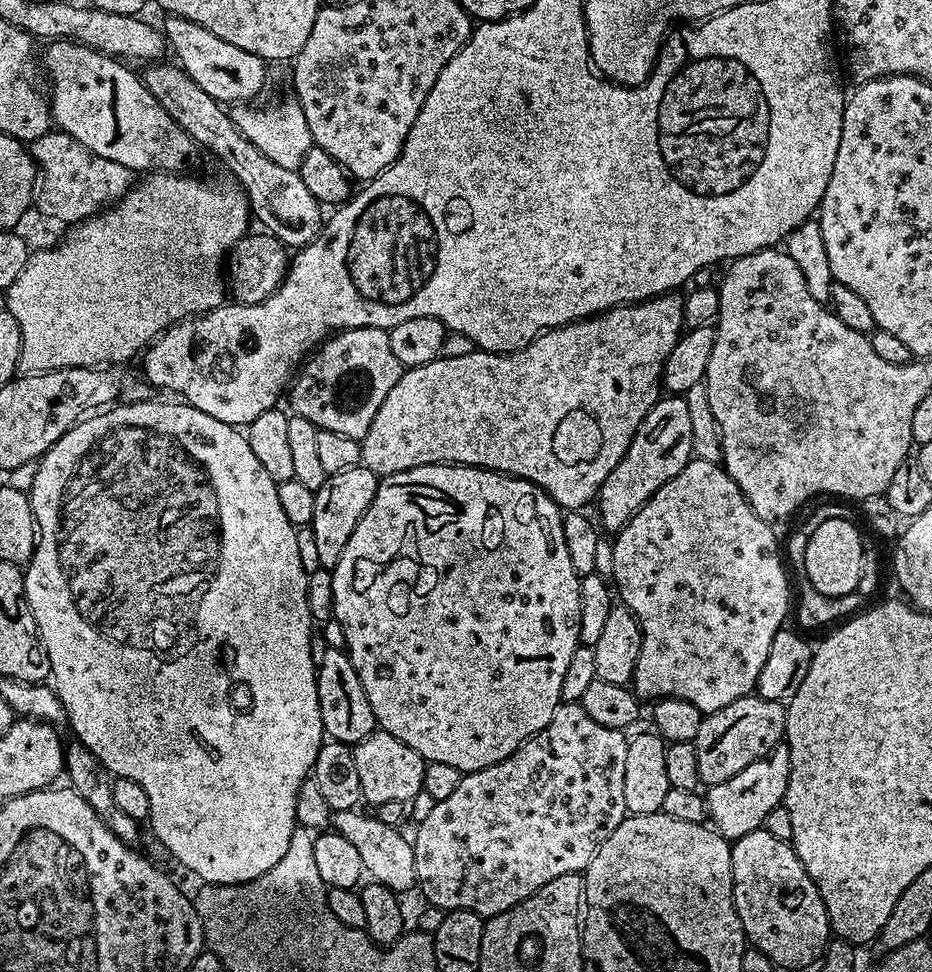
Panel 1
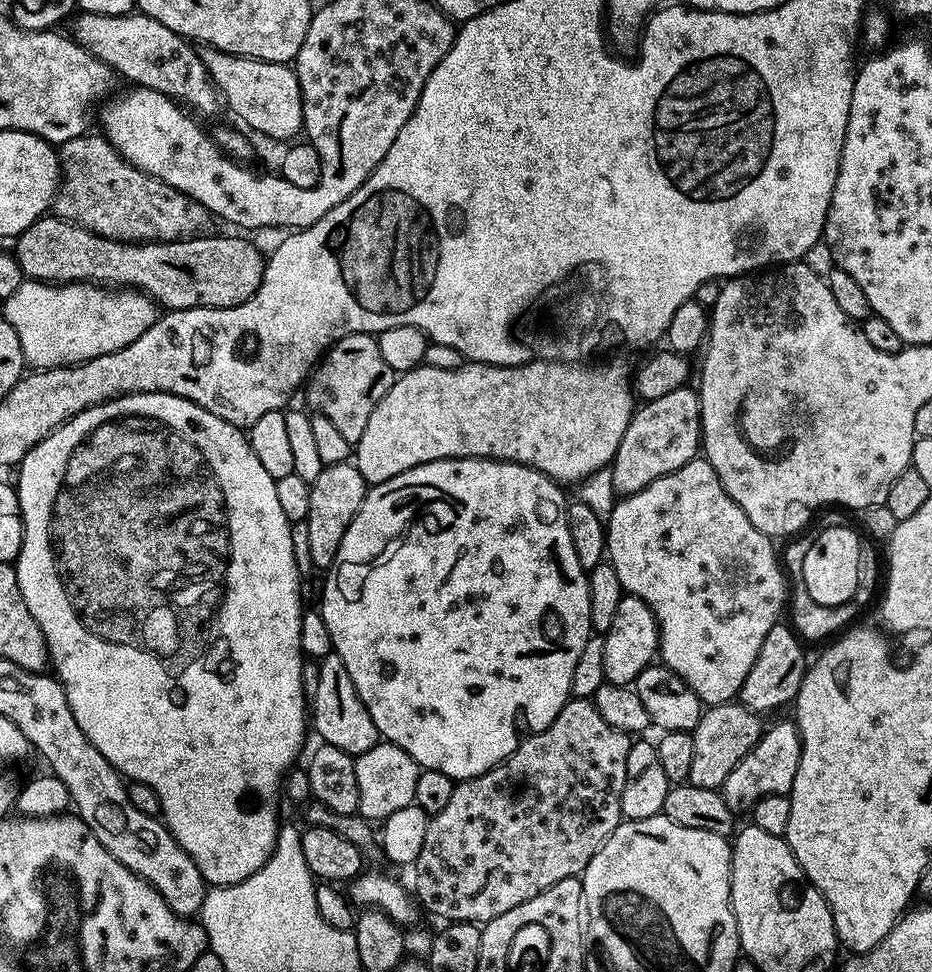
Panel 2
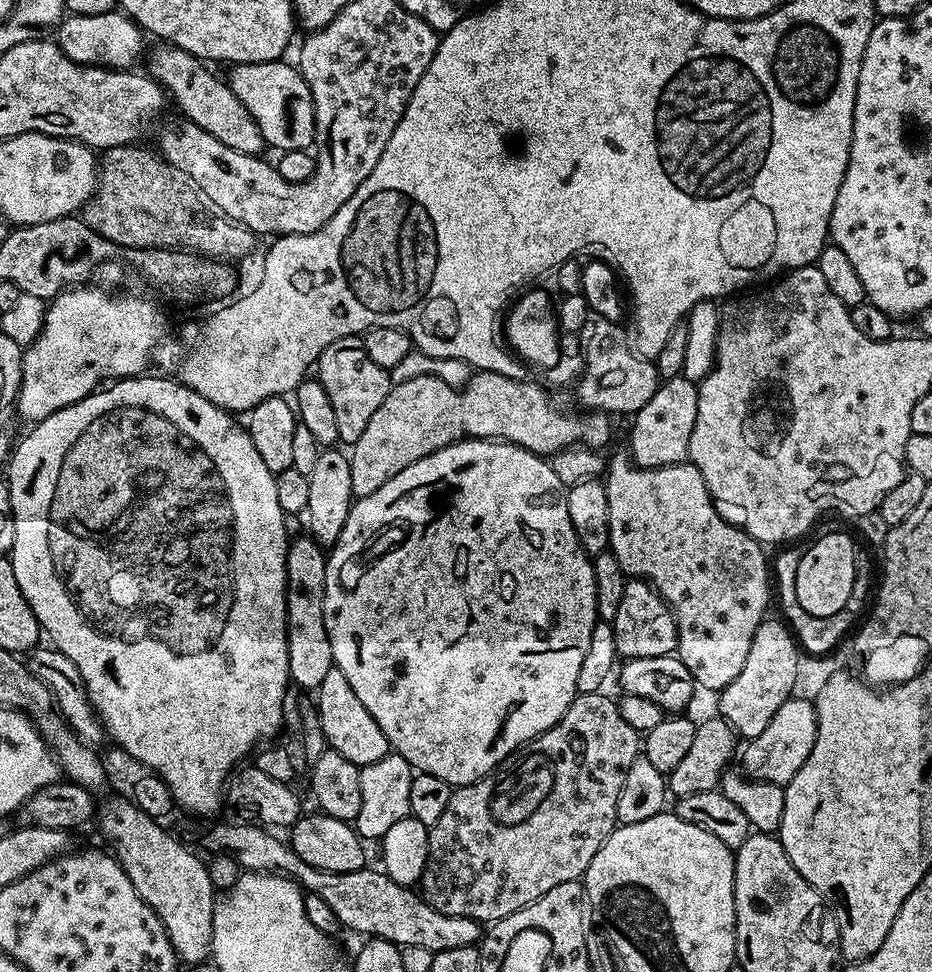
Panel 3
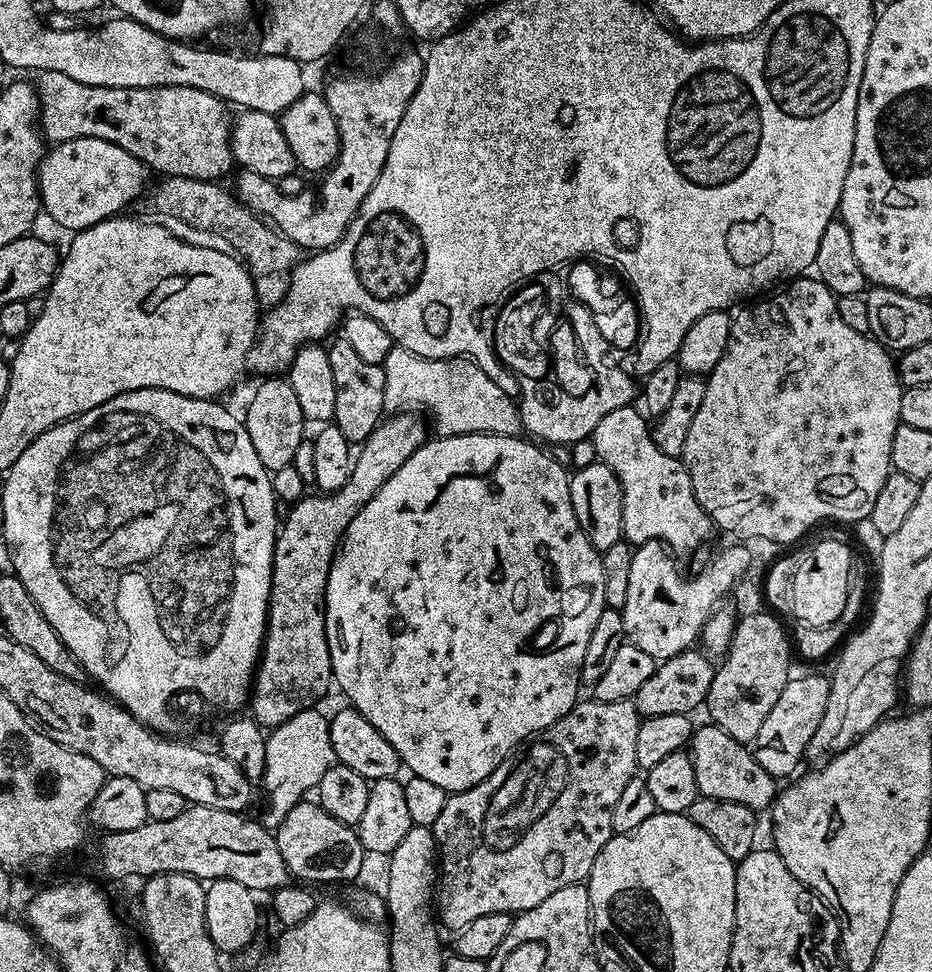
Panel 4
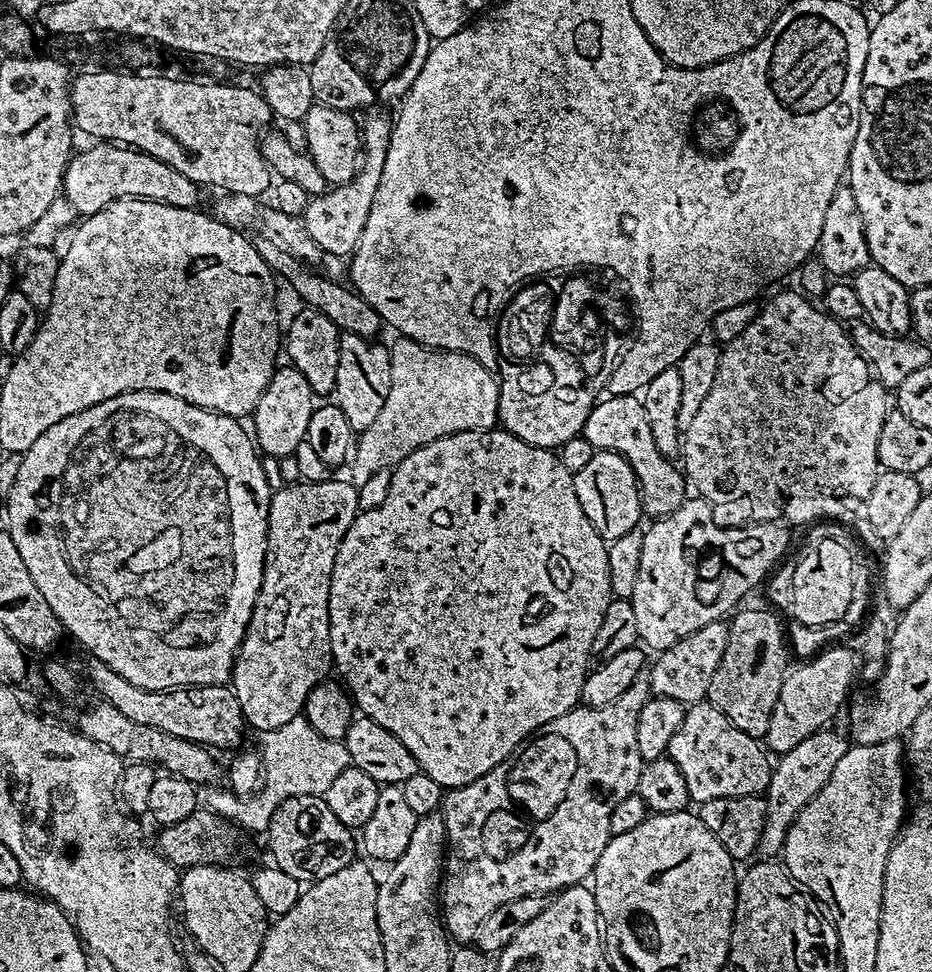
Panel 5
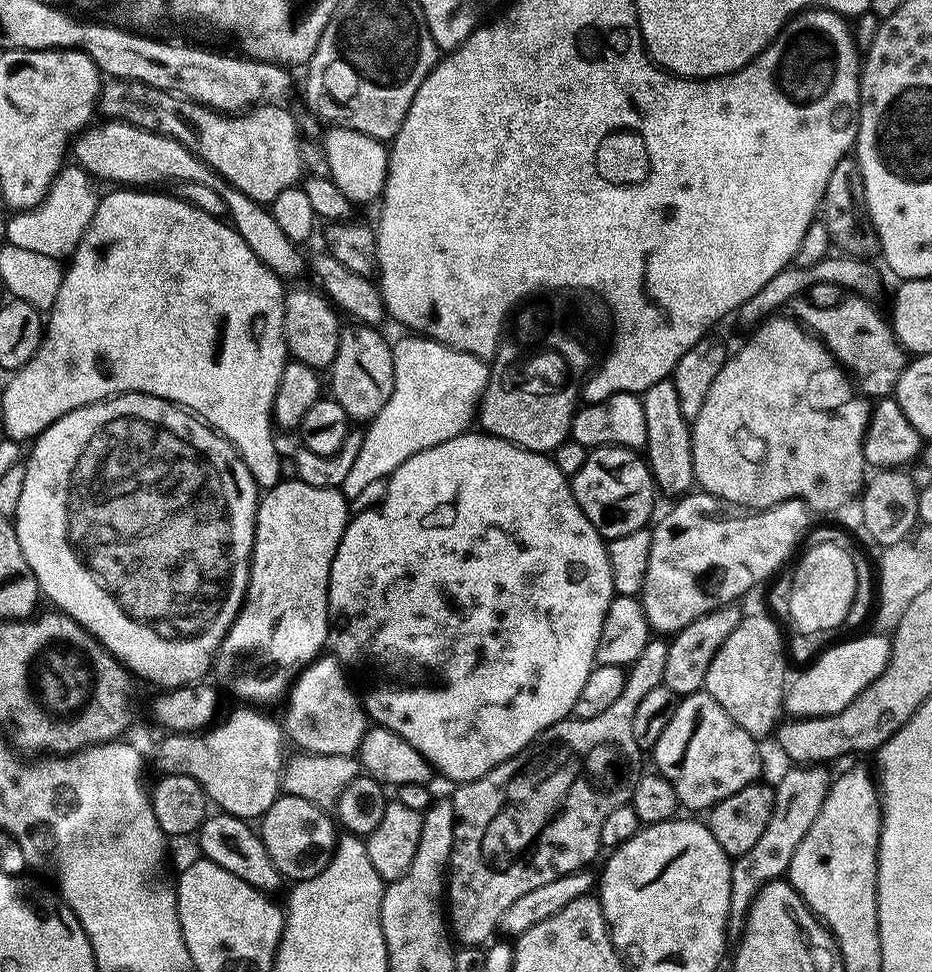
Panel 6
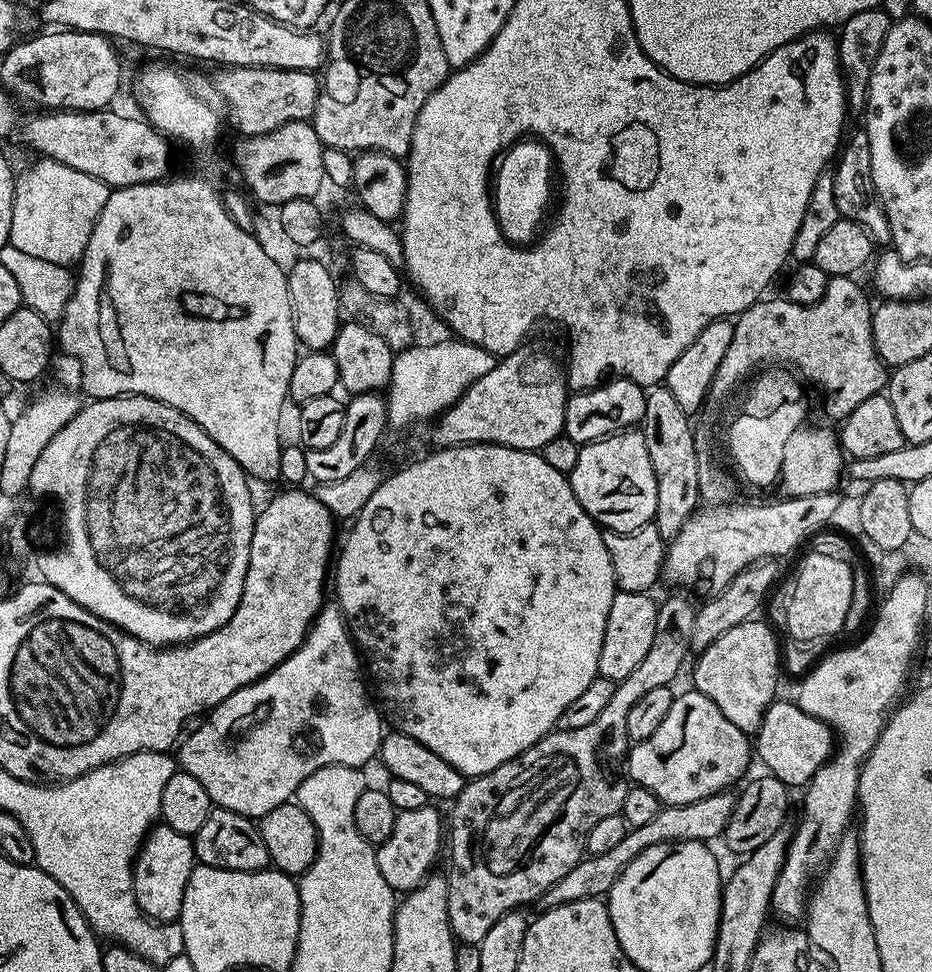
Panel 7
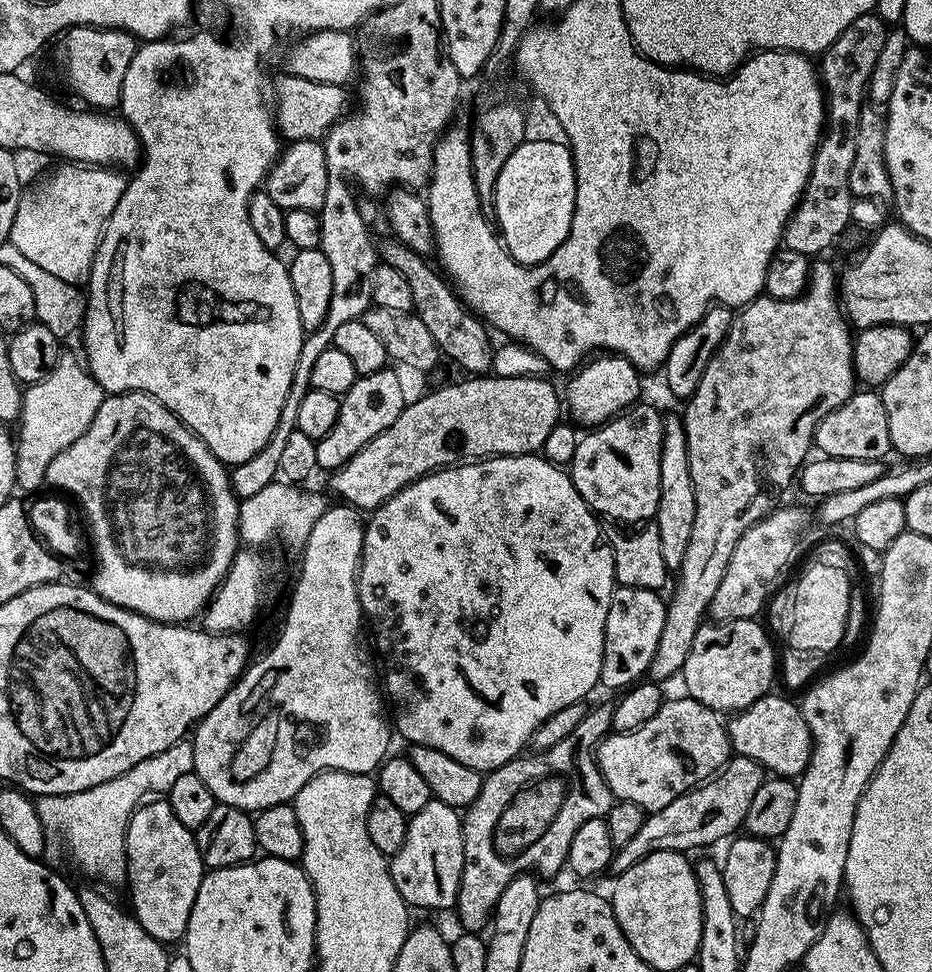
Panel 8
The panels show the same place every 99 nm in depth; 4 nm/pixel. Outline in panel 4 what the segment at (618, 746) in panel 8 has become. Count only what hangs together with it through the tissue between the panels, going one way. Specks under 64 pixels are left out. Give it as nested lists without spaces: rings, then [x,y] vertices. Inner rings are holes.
[[[715,726],[707,727],[697,727],[690,740],[697,793],[710,800],[729,800],[744,804],[758,814],[763,813],[763,808],[771,809],[778,795],[777,777],[768,773],[756,761],[755,755],[745,745],[730,738],[730,734]]]

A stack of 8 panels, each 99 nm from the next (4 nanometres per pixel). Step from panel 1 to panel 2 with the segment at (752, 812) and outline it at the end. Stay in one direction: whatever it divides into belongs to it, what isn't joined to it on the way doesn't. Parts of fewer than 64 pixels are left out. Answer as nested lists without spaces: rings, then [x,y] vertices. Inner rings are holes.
[[[791,719],[780,720],[776,725],[765,727],[758,743],[730,770],[722,785],[722,795],[726,806],[740,814],[750,810],[762,798],[767,796],[788,796],[794,786],[794,774],[798,774],[800,761],[800,731]]]

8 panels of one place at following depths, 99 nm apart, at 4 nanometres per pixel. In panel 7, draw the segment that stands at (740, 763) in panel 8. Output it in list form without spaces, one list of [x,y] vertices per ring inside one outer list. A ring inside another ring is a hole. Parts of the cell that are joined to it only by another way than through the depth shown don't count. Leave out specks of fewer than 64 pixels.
[[[731,791],[710,794],[710,798],[698,798],[698,802],[689,804],[669,804],[661,807],[650,822],[645,822],[643,826],[629,828],[626,838],[622,842],[608,851],[607,854],[594,854],[593,856],[585,855],[583,860],[577,862],[574,870],[566,874],[566,878],[558,878],[550,890],[546,890],[540,895],[538,901],[541,909],[562,906],[566,902],[578,902],[579,900],[598,900],[607,897],[608,891],[618,882],[622,870],[642,854],[650,846],[665,844],[671,840],[702,840],[712,842],[712,839],[723,837],[724,827],[730,820],[730,814],[736,805],[736,796]]]

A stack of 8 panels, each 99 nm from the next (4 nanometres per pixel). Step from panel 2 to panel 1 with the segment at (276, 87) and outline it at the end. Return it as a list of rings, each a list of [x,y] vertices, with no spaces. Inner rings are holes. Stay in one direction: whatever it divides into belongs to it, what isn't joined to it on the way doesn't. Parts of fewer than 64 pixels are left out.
[[[169,15],[167,19],[162,24],[162,31],[169,49],[176,56],[175,61],[214,100],[221,104],[244,104],[253,101],[250,99],[263,90],[268,66],[260,56],[210,34],[210,30],[206,30],[206,26],[198,26],[198,22],[174,15]]]

